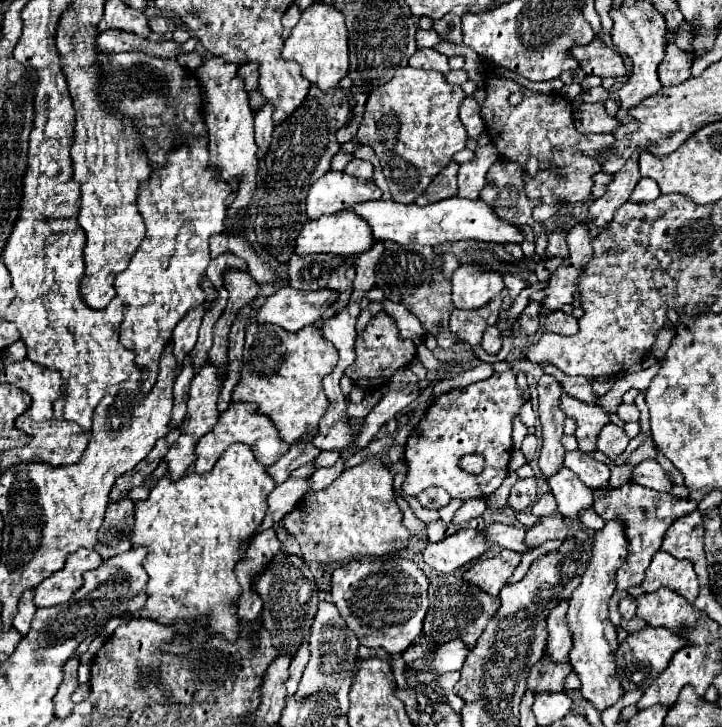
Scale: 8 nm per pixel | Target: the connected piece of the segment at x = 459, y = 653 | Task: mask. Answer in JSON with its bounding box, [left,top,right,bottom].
[413,639,469,673]

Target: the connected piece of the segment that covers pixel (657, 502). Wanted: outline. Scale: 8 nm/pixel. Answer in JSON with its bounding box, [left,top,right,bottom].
[593,481,699,589]

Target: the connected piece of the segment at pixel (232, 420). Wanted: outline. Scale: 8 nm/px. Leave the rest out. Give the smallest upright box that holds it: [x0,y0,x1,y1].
[193,403,289,473]

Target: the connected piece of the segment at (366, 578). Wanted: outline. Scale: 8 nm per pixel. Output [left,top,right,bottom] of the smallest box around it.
[331,557,429,655]

